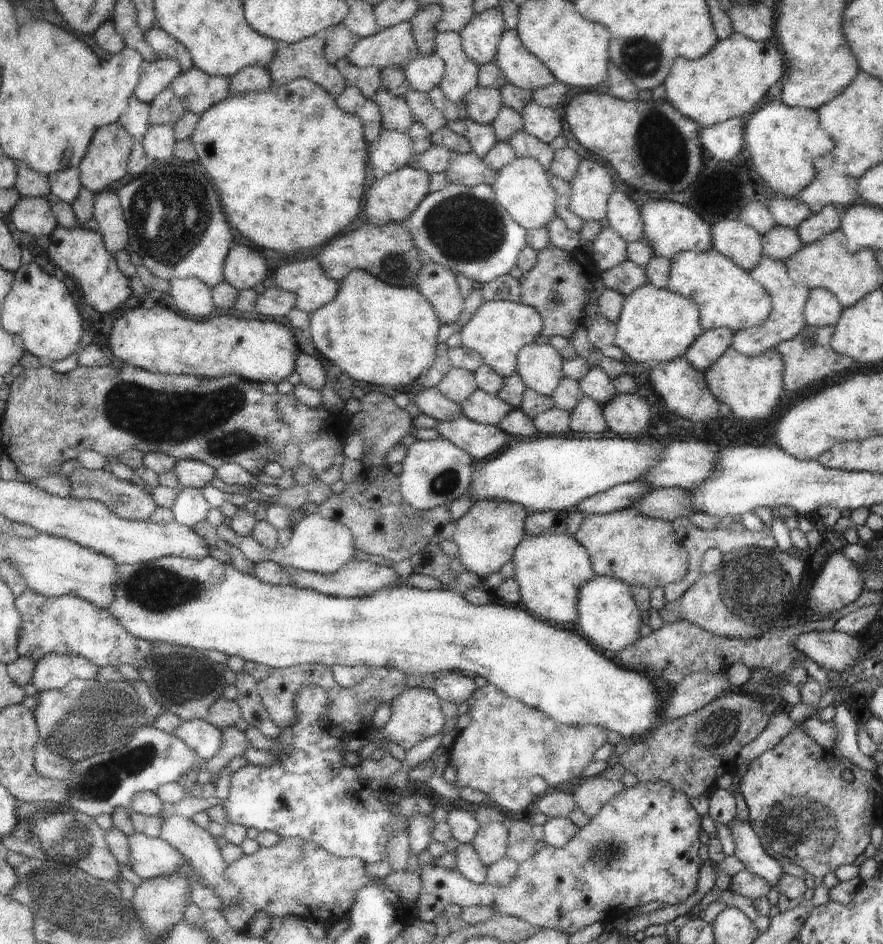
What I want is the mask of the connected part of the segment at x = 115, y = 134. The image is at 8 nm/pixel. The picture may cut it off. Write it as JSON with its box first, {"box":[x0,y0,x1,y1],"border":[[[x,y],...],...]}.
{"box":[77,121,132,193],"border":[[[119,121],[99,128],[91,140],[87,154],[77,166],[81,185],[93,193],[99,193],[105,191],[108,186],[112,186],[114,182],[122,180],[126,176],[126,164],[129,163],[128,156],[131,156],[132,151],[130,133]]]}

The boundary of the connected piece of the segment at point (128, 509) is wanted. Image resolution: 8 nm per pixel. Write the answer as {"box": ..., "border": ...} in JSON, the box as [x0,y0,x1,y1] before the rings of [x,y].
{"box":[68,466,156,521],"border":[[[82,466],[76,467],[68,477],[70,484],[70,492],[68,496],[77,499],[92,499],[100,501],[111,508],[119,517],[131,521],[148,521],[154,510],[156,510],[155,497],[150,496],[148,492],[144,492],[140,486],[130,481],[124,482],[120,480],[114,473],[110,473],[105,469],[90,470]]]}

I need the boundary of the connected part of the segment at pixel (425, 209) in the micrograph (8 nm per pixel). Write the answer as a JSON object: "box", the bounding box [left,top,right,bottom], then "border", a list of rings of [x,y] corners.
{"box":[403,183,528,286],"border":[[[449,183],[442,190],[428,194],[403,223],[415,237],[415,243],[419,245],[426,259],[472,278],[478,286],[483,286],[499,276],[515,273],[520,251],[528,245],[527,229],[503,205],[497,204],[494,189],[484,183],[473,187]]]}

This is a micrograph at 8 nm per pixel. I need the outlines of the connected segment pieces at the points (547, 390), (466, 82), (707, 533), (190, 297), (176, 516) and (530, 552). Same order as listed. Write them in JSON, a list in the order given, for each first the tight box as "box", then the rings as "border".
[{"box":[515,341,564,397],"border":[[[534,341],[519,350],[515,373],[528,389],[550,397],[564,378],[563,360],[563,355],[550,343]]]},{"box":[434,31,479,101],"border":[[[459,31],[437,33],[434,42],[434,52],[445,64],[439,87],[452,101],[462,101],[479,84],[479,65],[464,52]]]},{"box":[662,518,778,601],"border":[[[681,518],[673,521],[674,530],[676,534],[681,534],[678,536],[682,546],[687,550],[689,556],[689,567],[688,572],[680,579],[678,582],[673,582],[666,584],[662,587],[662,597],[665,601],[673,601],[678,597],[681,597],[694,582],[701,575],[700,562],[702,562],[702,556],[710,548],[718,548],[722,553],[727,553],[730,551],[735,551],[736,549],[741,549],[742,547],[760,547],[763,549],[774,550],[778,549],[774,535],[768,526],[765,526],[762,530],[751,531],[748,530],[739,520],[733,520],[728,528],[718,528],[713,529],[702,529],[694,525],[690,519]]]},{"box":[169,277,214,319],"border":[[[194,277],[172,279],[169,294],[174,300],[176,310],[186,316],[207,319],[214,312],[210,288],[204,281]]]},{"box":[170,487,214,529],"border":[[[183,487],[170,507],[173,520],[188,525],[191,529],[194,524],[206,519],[206,515],[214,505],[210,504],[202,489]]]},{"box":[512,533,597,626],"border":[[[570,533],[528,535],[512,555],[516,582],[519,584],[520,604],[527,612],[536,612],[550,623],[575,626],[579,618],[579,588],[597,574],[591,555]]]}]

